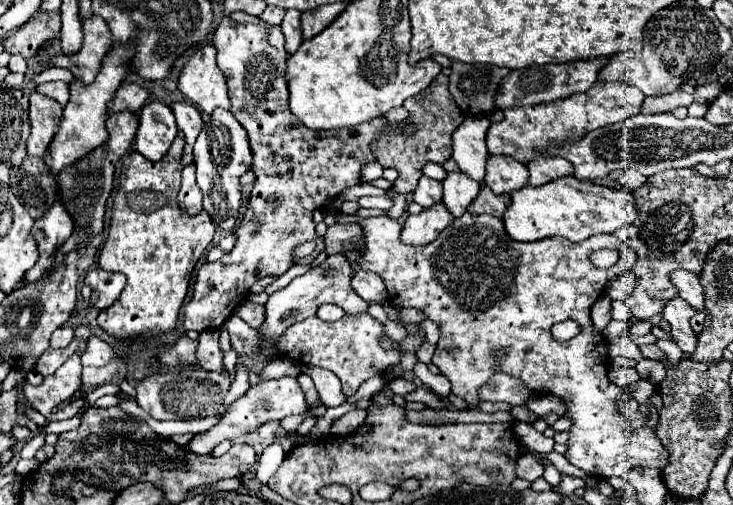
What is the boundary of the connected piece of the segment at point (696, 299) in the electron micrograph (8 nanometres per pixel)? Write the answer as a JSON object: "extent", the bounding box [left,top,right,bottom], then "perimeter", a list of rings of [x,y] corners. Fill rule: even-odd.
{"extent":[671,270,705,310],"perimeter":[[[675,270],[673,274],[671,274],[671,280],[673,280],[673,284],[679,288],[679,292],[681,292],[681,298],[689,304],[689,306],[693,306],[695,310],[703,310],[705,308],[705,292],[701,290],[701,284],[699,284],[699,278],[695,276],[695,274],[691,274],[691,272],[685,272],[685,270]]]}

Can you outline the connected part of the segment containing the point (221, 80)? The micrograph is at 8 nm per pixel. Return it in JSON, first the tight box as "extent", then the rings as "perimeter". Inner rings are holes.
{"extent":[179,44,231,114],"perimeter":[[[211,44],[199,48],[185,64],[179,76],[179,90],[205,114],[211,114],[215,108],[231,110],[227,82],[215,62],[215,48]]]}

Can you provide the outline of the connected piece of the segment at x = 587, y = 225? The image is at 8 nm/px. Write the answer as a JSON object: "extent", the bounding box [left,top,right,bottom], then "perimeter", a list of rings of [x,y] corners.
{"extent":[503,176,637,242],"perimeter":[[[573,176],[557,178],[545,186],[525,186],[511,194],[511,204],[503,216],[505,230],[513,240],[533,242],[549,236],[563,236],[581,242],[593,234],[617,234],[619,228],[637,218],[633,194],[627,188],[607,188]]]}

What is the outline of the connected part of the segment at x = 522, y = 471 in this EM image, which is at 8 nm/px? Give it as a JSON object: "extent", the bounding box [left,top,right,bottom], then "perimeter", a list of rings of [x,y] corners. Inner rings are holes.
{"extent":[517,452,543,482],"perimeter":[[[525,452],[519,460],[517,460],[517,476],[527,480],[527,482],[533,482],[537,478],[543,476],[543,462],[541,458],[537,458],[533,452]]]}

